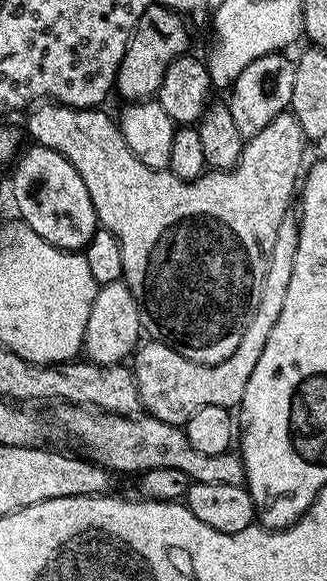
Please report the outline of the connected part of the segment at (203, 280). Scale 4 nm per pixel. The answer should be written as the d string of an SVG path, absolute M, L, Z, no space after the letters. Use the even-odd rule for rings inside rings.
M47 101L36 106L31 113L32 115L27 119L27 127L25 126L26 134L30 138L32 135L35 138L32 140L36 144L64 155L73 165L73 169L77 169L77 173L81 173L81 181L85 181L85 189L89 189L89 197L93 197L93 205L101 227L108 230L109 233L115 234L119 239L121 265L123 266L121 279L131 290L135 300L139 302L139 316L143 319L143 331L151 334L148 336L152 340L169 345L174 351L181 353L181 357L192 359L195 363L225 361L225 357L229 357L233 353L233 349L237 349L237 345L241 345L241 337L245 337L245 329L249 329L249 325L253 321L253 313L261 301L265 273L269 269L269 257L273 253L273 241L277 241L277 225L281 225L281 217L285 217L285 213L292 210L291 198L294 195L296 198L297 195L297 184L300 182L301 172L304 170L303 146L305 146L303 130L301 125L297 125L297 117L290 113L280 113L277 117L268 119L265 129L261 129L244 142L241 157L237 165L230 171L207 169L196 179L185 180L177 177L170 169L166 171L149 169L149 165L137 161L137 157L129 149L129 145L125 145L125 137L119 131L118 122L114 118L110 119L103 109L63 107L60 103Z

